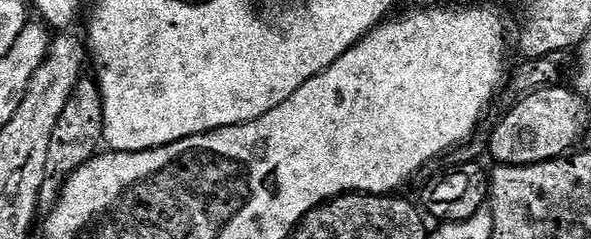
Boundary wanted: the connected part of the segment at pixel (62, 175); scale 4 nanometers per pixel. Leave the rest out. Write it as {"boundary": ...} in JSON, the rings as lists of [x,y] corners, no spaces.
{"boundary":[[[83,78],[73,90],[63,115],[52,133],[51,145],[47,152],[47,163],[44,169],[43,186],[40,188],[37,201],[38,213],[48,216],[58,207],[61,190],[68,179],[90,159],[96,157],[105,133],[105,108],[102,102],[100,86],[94,79]]]}

